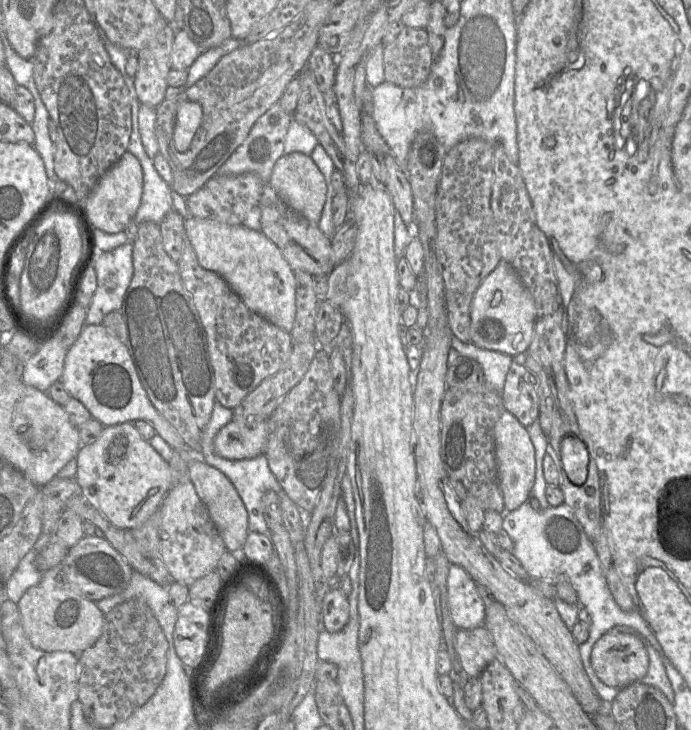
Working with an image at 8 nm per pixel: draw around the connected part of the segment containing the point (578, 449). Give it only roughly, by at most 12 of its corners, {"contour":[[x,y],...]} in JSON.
{"contour":[[565,433],[559,453],[550,447],[559,472],[581,485],[588,450],[581,435]]}

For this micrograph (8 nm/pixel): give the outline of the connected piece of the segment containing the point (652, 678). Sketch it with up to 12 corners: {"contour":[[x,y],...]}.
{"contour":[[614,626],[607,633],[633,635],[649,656],[639,682],[660,689],[673,705],[675,693],[658,652],[635,629]]}

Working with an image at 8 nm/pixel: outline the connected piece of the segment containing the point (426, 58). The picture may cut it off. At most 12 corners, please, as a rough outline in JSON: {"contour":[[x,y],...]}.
{"contour":[[404,27],[383,48],[385,81],[415,88],[433,56],[425,28]]}

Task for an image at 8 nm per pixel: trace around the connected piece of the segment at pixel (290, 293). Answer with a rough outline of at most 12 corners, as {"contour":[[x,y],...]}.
{"contour":[[191,215],[204,269],[286,332],[295,275],[261,231]]}

